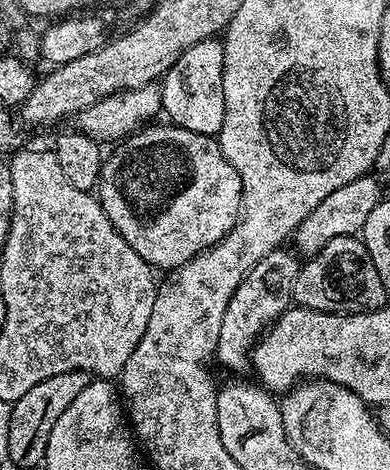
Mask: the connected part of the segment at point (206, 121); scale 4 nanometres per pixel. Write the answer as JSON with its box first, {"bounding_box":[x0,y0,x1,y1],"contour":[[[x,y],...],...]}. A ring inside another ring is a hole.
{"bounding_box":[160,38,224,137],"contour":[[[215,38],[196,42],[174,65],[166,71],[160,81],[162,89],[162,112],[171,124],[177,124],[192,134],[217,137],[224,126],[224,90],[222,89],[222,67],[224,50],[222,40]]]}

